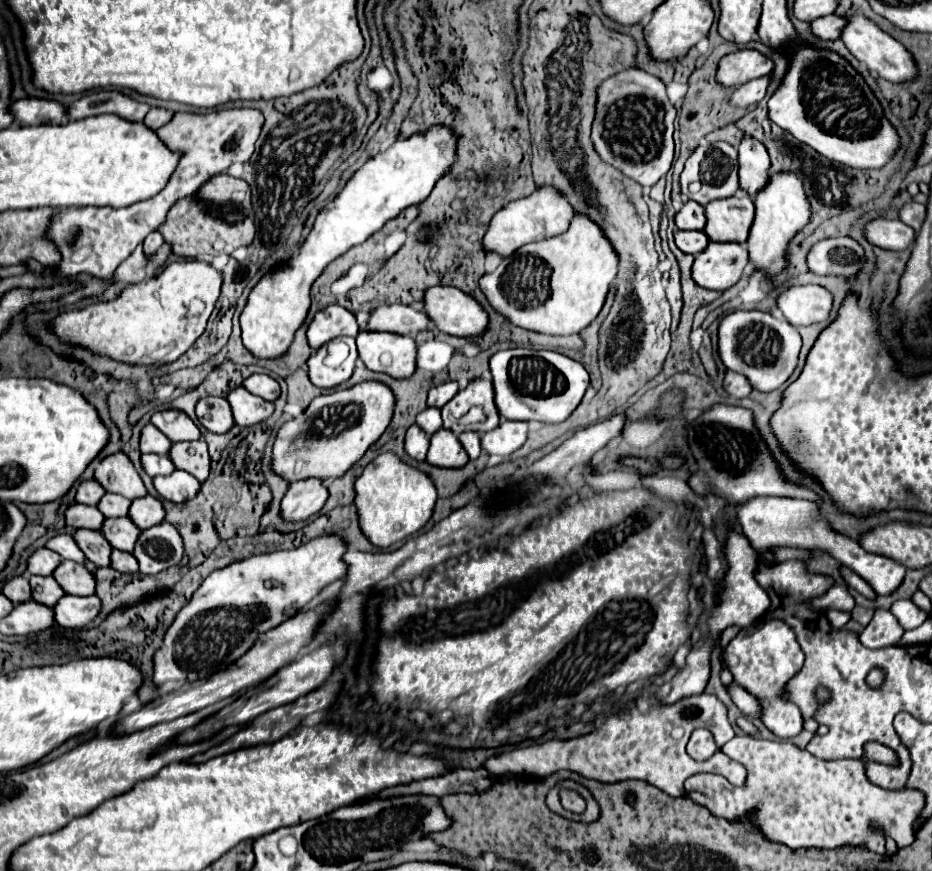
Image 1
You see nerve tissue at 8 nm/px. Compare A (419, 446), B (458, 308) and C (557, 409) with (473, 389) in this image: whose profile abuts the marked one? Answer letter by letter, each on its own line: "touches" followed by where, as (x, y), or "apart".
A: apart
B: apart
C: touches (494, 400)

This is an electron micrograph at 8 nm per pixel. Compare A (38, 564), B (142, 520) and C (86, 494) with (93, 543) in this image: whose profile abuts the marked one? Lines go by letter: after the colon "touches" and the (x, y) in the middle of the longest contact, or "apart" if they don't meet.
A: apart
B: apart
C: apart

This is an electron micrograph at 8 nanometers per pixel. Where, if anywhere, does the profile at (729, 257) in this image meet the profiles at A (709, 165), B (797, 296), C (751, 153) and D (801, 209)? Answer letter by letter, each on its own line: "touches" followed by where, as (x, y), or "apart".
A: apart
B: apart
C: apart
D: touches (747, 251)

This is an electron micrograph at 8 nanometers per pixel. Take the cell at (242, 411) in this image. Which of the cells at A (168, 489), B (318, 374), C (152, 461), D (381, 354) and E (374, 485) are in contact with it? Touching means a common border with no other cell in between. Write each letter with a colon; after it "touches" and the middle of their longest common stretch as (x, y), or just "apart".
A: apart
B: apart
C: apart
D: apart
E: apart

